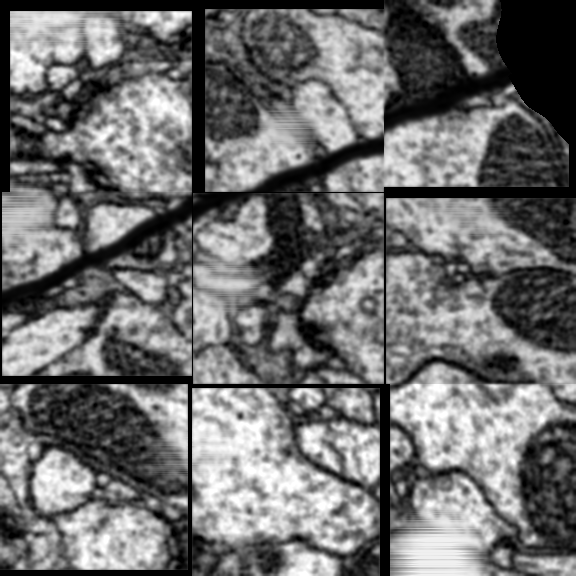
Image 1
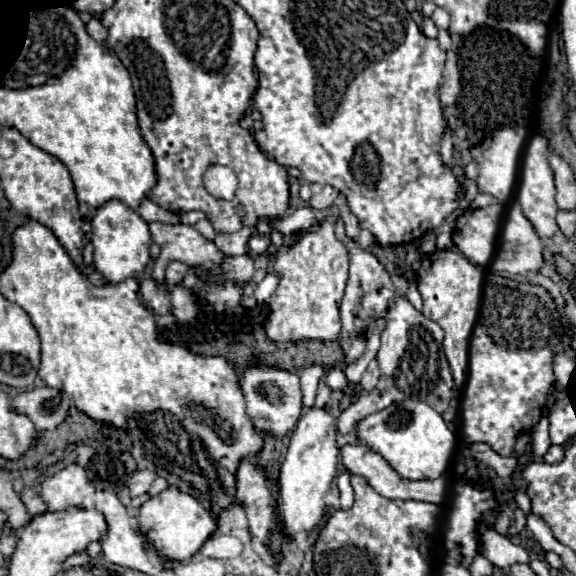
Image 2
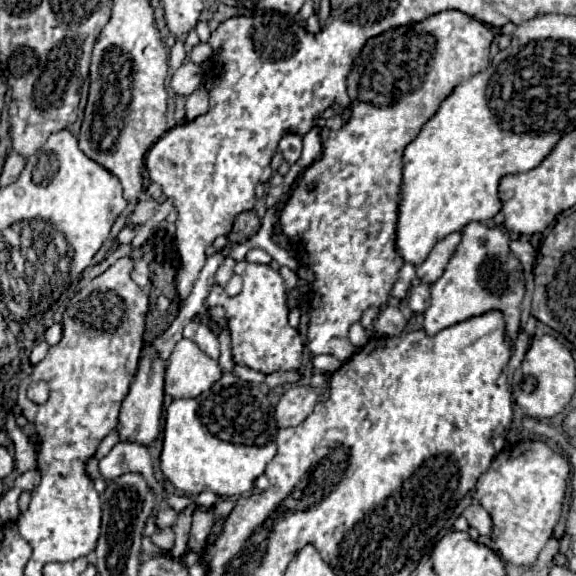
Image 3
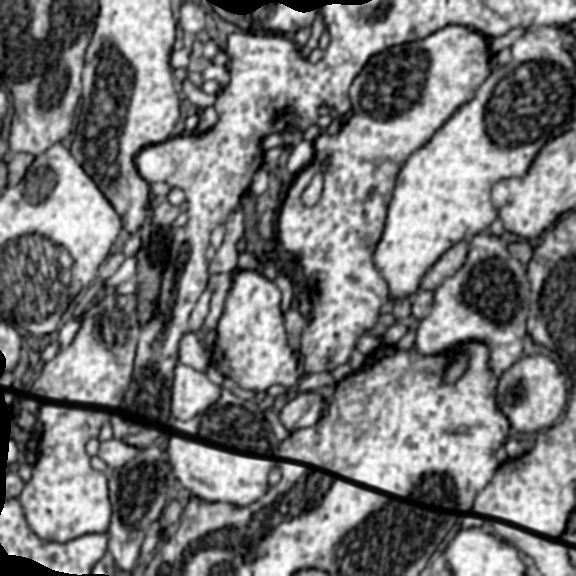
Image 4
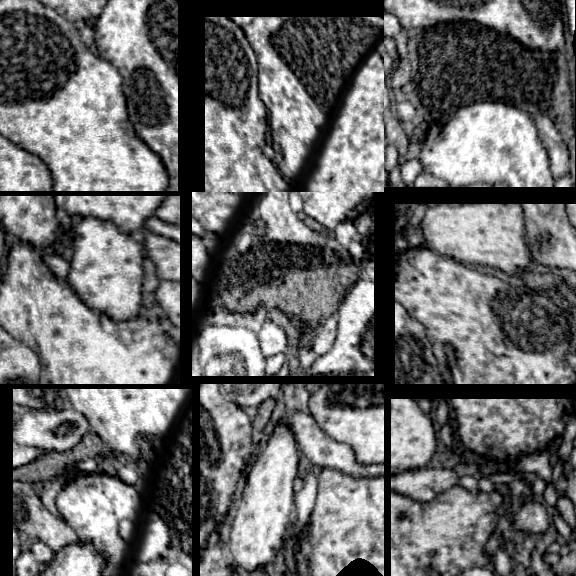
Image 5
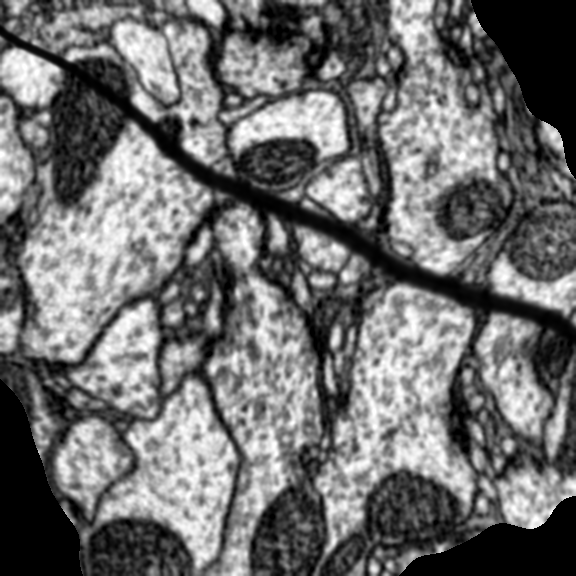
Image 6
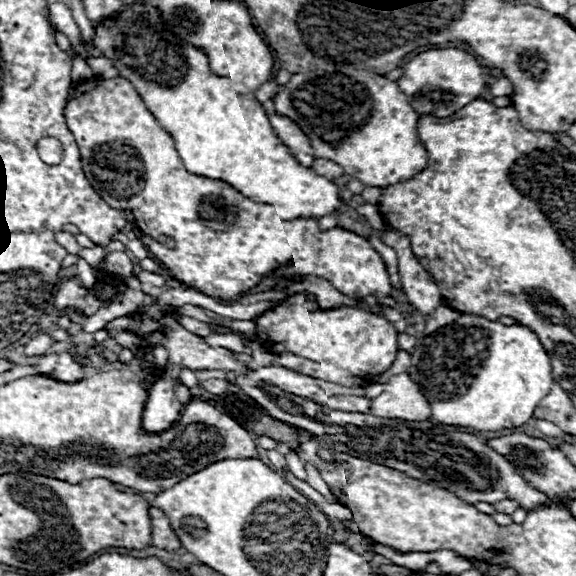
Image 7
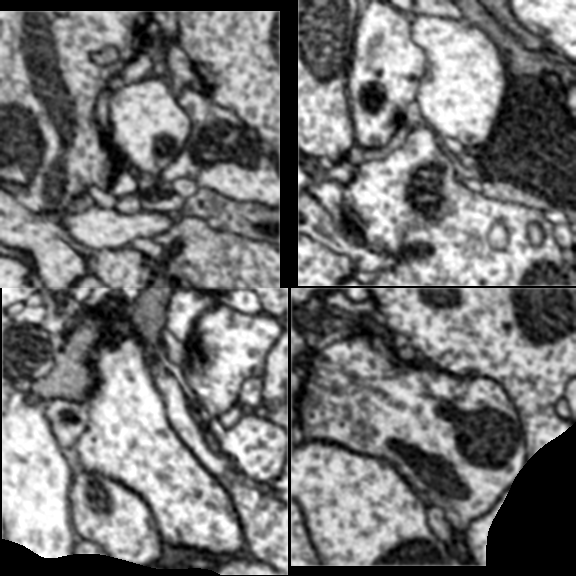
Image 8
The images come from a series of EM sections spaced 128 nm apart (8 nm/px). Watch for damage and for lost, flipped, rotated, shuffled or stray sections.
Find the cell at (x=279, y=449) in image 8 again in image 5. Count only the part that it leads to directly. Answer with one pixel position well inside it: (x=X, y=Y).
(x=105, y=275)

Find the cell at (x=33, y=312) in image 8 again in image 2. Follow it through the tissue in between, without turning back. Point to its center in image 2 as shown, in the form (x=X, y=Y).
(x=140, y=483)

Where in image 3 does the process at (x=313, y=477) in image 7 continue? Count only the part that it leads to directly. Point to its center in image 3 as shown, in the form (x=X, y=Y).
(x=53, y=335)

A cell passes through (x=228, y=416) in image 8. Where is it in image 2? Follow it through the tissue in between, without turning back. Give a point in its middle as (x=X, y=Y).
(x=99, y=344)

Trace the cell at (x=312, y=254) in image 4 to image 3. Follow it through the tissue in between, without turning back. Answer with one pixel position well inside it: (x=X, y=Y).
(x=341, y=217)

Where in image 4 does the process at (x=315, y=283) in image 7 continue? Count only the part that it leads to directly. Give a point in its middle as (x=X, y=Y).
(x=294, y=324)

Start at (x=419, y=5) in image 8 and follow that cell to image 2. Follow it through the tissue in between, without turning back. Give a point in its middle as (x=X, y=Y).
(x=568, y=197)

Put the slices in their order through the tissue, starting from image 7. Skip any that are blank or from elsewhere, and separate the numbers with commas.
7, 4, 3, 6, 1, 5, 2, 8

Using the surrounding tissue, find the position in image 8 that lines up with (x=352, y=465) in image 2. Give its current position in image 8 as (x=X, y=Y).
(x=103, y=185)

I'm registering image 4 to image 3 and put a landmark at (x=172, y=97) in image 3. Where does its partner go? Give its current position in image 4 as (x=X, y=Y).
(x=171, y=103)

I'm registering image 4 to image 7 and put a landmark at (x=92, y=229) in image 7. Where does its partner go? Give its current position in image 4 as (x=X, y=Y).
(x=331, y=73)

